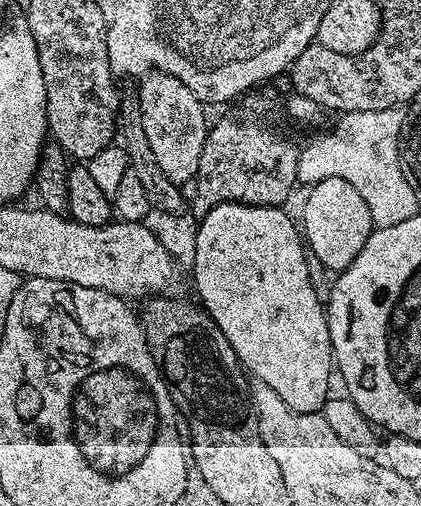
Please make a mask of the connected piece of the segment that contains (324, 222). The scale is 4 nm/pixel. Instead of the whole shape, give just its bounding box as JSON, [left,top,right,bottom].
[302,178,373,272]

